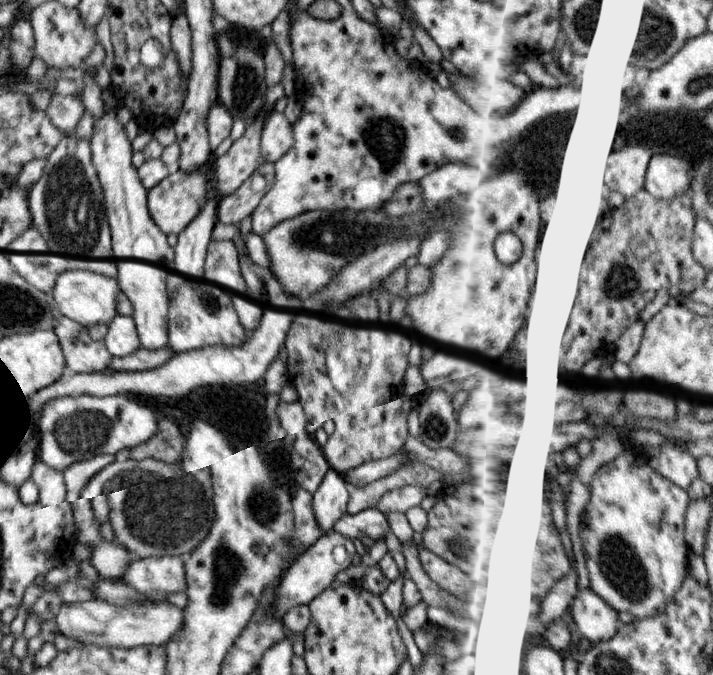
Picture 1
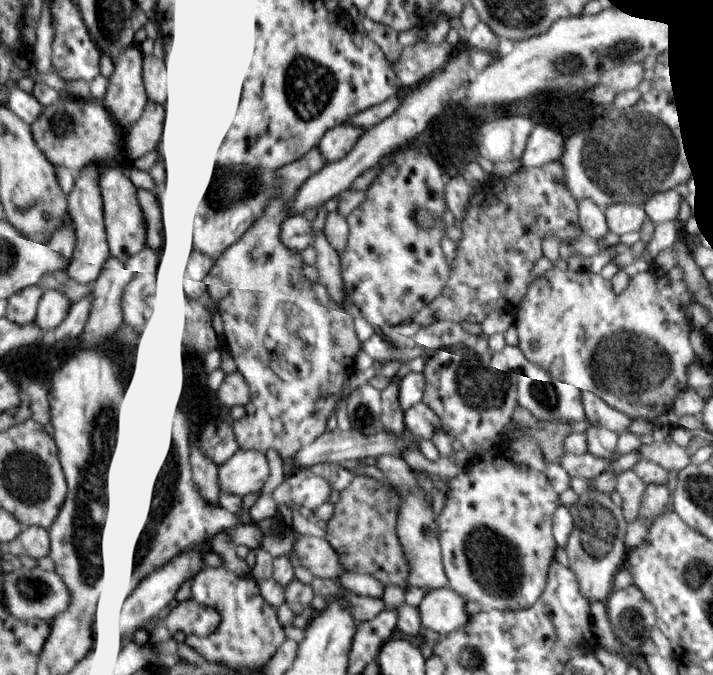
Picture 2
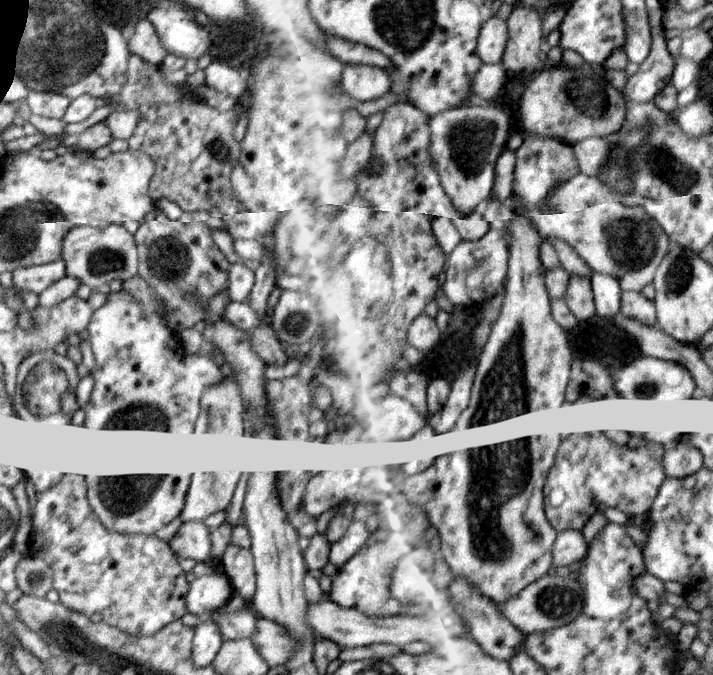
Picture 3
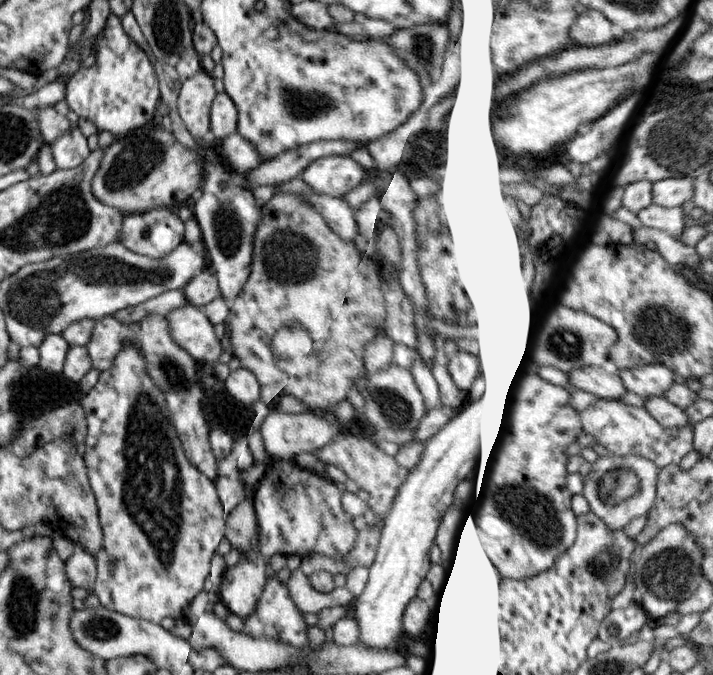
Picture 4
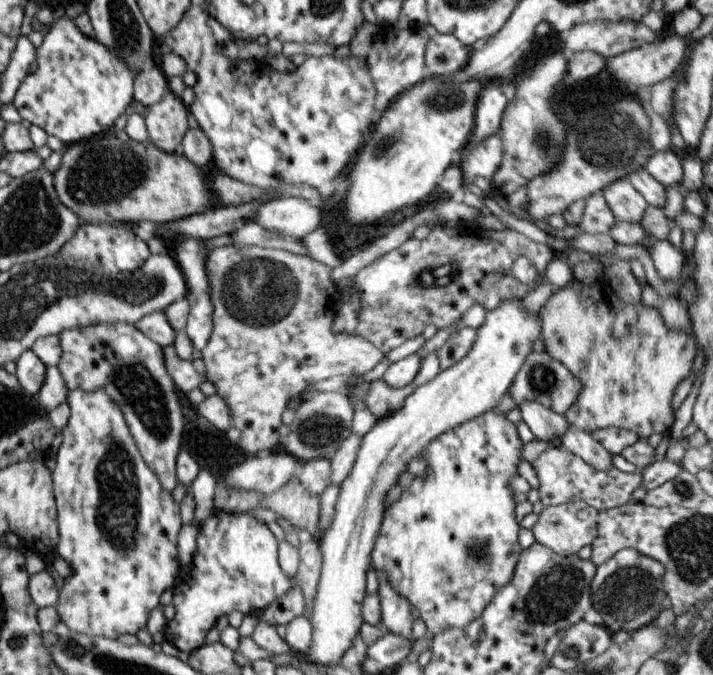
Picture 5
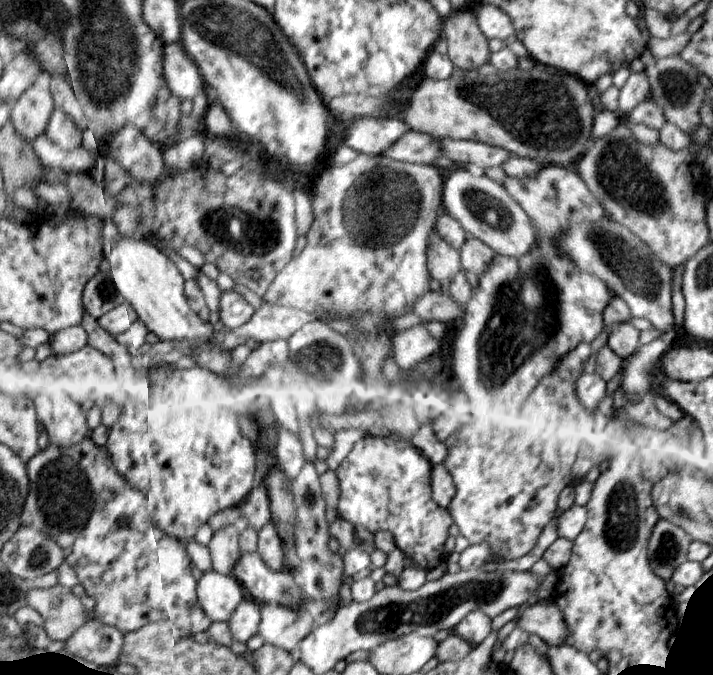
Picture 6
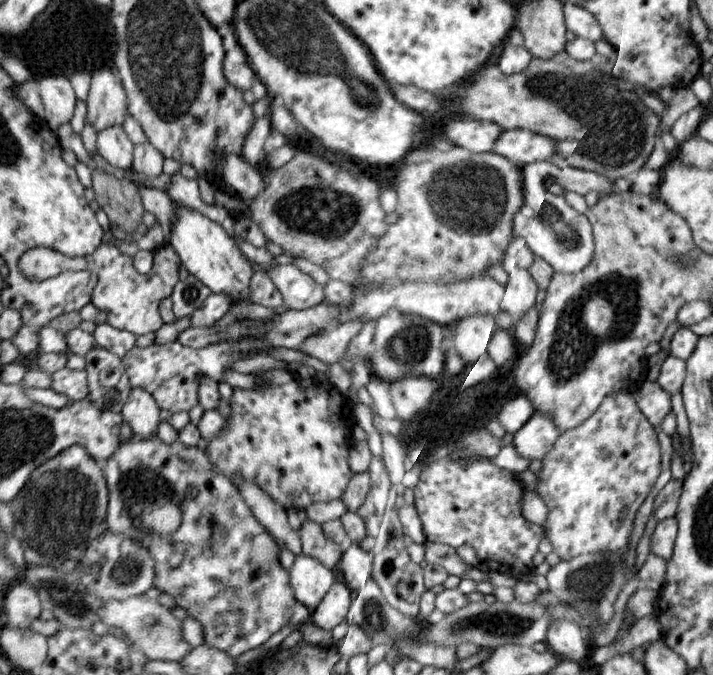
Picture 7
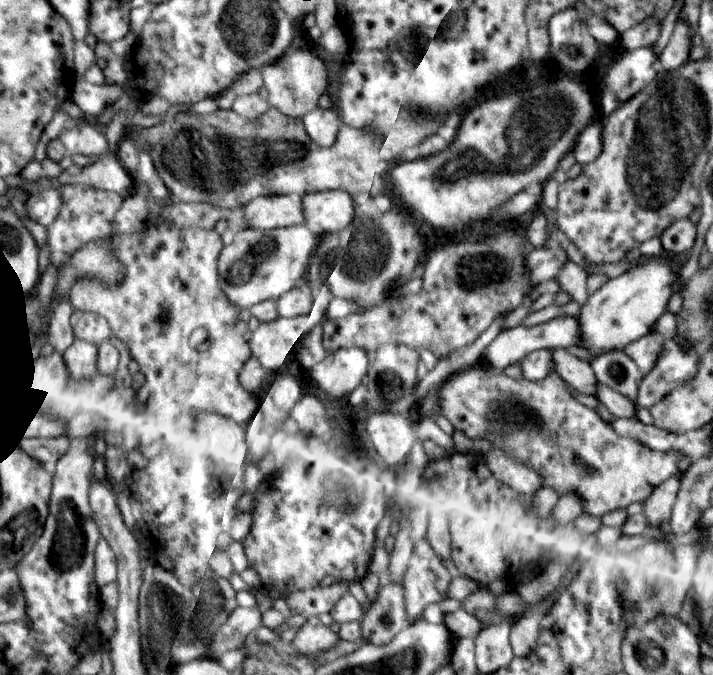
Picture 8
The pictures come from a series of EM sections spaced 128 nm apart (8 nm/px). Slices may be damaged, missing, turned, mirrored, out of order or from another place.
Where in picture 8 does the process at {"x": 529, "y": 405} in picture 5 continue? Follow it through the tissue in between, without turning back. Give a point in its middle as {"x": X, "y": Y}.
{"x": 578, "y": 373}

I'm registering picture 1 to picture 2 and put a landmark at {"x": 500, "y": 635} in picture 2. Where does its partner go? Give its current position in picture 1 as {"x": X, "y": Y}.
{"x": 632, "y": 645}

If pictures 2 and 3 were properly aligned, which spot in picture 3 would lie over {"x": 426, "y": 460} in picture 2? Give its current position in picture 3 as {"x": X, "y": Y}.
{"x": 213, "y": 355}

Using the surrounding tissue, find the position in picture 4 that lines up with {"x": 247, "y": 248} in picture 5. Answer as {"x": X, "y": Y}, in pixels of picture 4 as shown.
{"x": 274, "y": 207}

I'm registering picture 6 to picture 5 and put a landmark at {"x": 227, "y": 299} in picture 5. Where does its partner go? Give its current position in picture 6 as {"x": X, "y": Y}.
{"x": 407, "y": 215}

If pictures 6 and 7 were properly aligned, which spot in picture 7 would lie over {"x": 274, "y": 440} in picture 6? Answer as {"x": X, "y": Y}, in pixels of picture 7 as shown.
{"x": 362, "y": 445}

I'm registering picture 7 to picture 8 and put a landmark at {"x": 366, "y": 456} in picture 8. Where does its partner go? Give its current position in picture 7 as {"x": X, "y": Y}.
{"x": 429, "y": 414}

